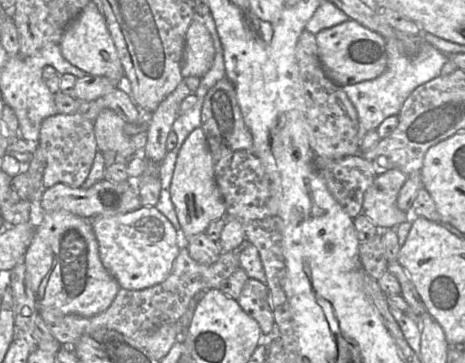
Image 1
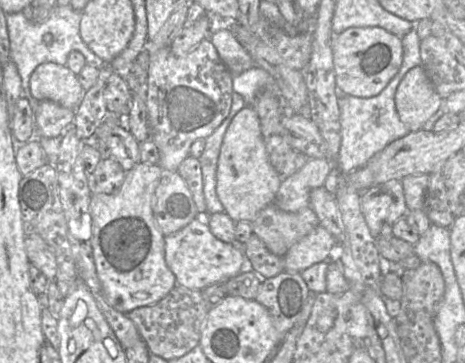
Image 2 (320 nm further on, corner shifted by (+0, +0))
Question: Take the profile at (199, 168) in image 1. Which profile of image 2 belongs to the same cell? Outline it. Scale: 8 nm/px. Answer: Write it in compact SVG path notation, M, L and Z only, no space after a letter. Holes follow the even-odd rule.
M251 107L240 110L231 120L220 148L216 194L224 213L235 222L251 222L267 205L273 203L282 177L269 162L257 113Z

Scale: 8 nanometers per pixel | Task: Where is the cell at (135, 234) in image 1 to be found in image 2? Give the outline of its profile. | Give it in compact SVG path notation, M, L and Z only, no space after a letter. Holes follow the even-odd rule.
M196 218L176 233L165 237L165 262L176 278L177 285L200 290L226 283L246 268L246 258L238 245L217 239L202 218Z

